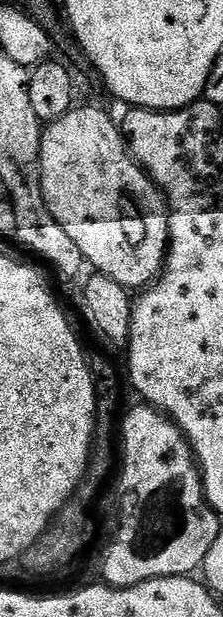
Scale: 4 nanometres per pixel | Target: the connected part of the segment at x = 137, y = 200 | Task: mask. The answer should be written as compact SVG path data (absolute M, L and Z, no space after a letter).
M91 105L84 109L73 107L64 117L57 118L44 128L39 166L45 203L53 219L61 223L65 235L77 243L84 262L94 272L104 273L129 291L150 286L167 260L169 206L159 186L131 156L117 121L115 125L114 119L105 110L94 109Z

